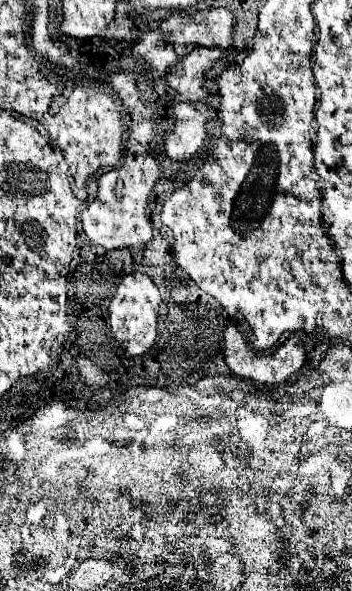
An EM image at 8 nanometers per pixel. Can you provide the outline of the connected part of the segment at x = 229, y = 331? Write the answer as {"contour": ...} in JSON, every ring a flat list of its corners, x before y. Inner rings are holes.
{"contour":[[229,325,225,329,225,363,239,377,249,377,263,385,281,384,285,383,295,371,299,371,305,365,305,361,307,361,307,355,301,339,287,339,271,353,257,353,245,345,245,339,237,331,237,327]]}

